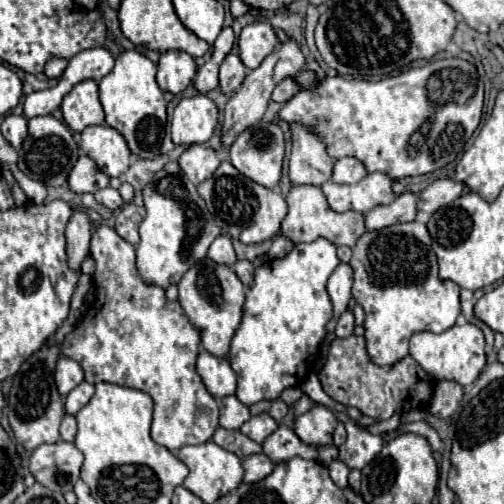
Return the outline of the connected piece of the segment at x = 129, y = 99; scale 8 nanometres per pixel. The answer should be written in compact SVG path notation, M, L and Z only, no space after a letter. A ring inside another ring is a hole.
M124 50L116 66L100 80L100 102L106 112L106 124L116 128L138 158L156 158L160 154L166 128L166 100L156 84L156 64L136 50Z

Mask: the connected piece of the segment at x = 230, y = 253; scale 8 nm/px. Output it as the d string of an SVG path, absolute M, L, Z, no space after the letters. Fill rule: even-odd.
M218 236L210 250L208 250L208 256L218 262L218 264L226 264L226 266L234 266L236 264L236 252L234 252L234 246L232 246L232 240L230 236Z

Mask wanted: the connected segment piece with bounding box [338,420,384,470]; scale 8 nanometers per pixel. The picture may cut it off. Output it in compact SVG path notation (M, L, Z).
M354 420L346 422L346 432L348 432L348 440L340 446L340 460L348 466L348 468L358 468L362 470L384 446L382 436L370 434L368 430L362 430L356 426Z

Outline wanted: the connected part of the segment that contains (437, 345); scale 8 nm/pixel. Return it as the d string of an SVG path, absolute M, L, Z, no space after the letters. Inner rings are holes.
M454 324L442 334L434 332L416 332L410 338L410 356L428 372L432 380L454 380L462 386L474 382L486 364L484 354L484 334L478 326Z

